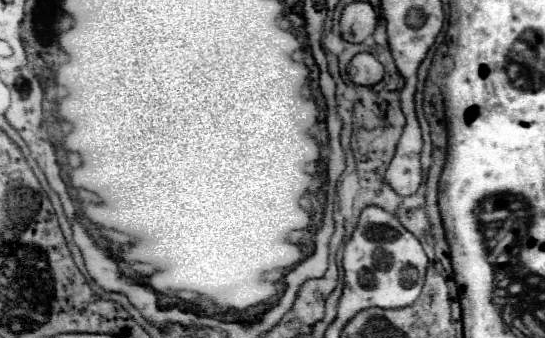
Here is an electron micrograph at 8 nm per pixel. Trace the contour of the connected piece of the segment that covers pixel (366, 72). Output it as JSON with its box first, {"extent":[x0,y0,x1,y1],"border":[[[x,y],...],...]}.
{"extent":[348,52,384,86],"border":[[[362,52],[362,54],[356,54],[350,60],[348,76],[350,76],[350,80],[354,84],[374,86],[374,84],[378,84],[382,80],[384,68],[382,68],[382,64],[370,52]]]}

